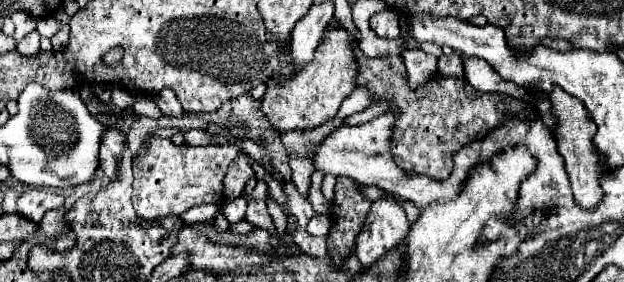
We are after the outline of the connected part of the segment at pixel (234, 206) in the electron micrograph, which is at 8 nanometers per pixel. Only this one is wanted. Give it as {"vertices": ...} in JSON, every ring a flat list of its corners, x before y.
{"vertices":[[241,194,239,198,229,200,229,202,223,204,223,214,225,214,225,218,231,224,241,222,245,218,245,210,247,210,247,198,245,198,245,194]]}

